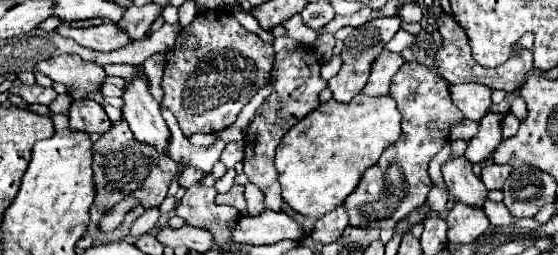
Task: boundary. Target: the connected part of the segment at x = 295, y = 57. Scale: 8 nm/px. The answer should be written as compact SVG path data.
M297 48L293 52L279 52L275 56L275 88L271 96L259 106L253 122L245 132L245 158L243 158L243 172L247 174L249 182L257 184L265 194L265 208L281 210L281 186L277 182L277 170L273 164L275 150L283 138L283 134L295 126L301 118L305 118L311 110L319 106L319 92L327 86L327 82L319 76L321 64L315 60L311 48Z

